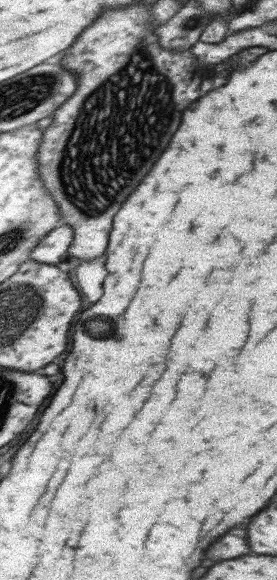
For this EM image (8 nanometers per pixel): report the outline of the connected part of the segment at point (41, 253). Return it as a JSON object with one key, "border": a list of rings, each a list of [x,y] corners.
{"border":[[[60,224],[50,230],[30,252],[30,260],[40,264],[56,266],[58,262],[68,262],[68,246],[72,242],[72,232],[68,226]]]}

